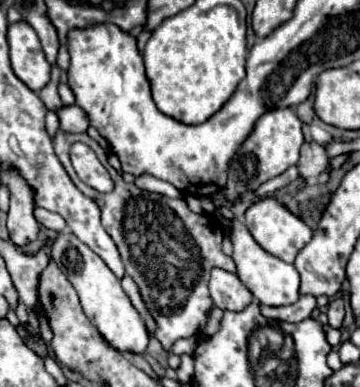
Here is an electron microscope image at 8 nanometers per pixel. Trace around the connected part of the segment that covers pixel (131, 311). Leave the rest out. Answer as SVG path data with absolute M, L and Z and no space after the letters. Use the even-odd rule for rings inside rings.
M60 233L52 243L50 259L60 267L64 275L68 275L68 281L76 289L86 317L110 343L110 347L118 351L134 351L134 353L146 351L148 331L146 331L146 323L142 323L142 315L138 315L138 311L130 303L116 275L106 267L106 263L102 263L102 259L98 259L98 255L94 255L94 251L90 251L90 247L86 247L74 233Z

